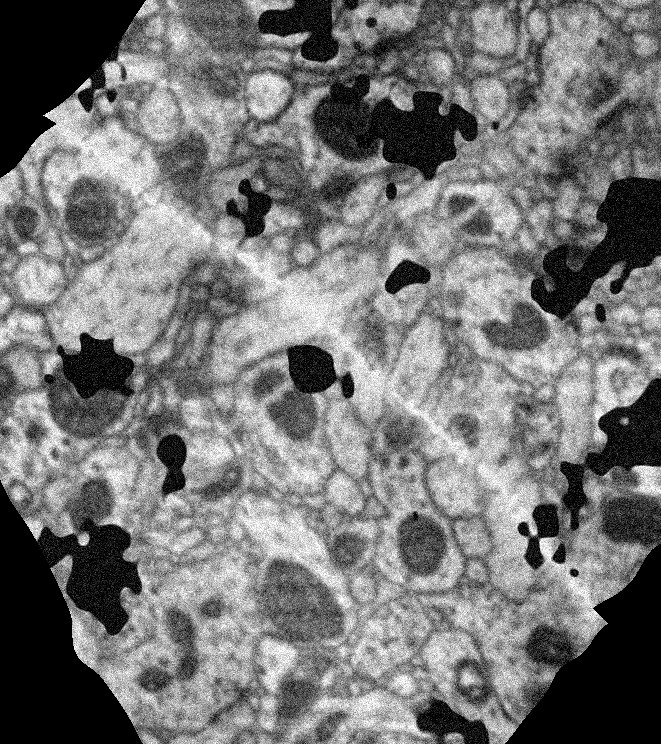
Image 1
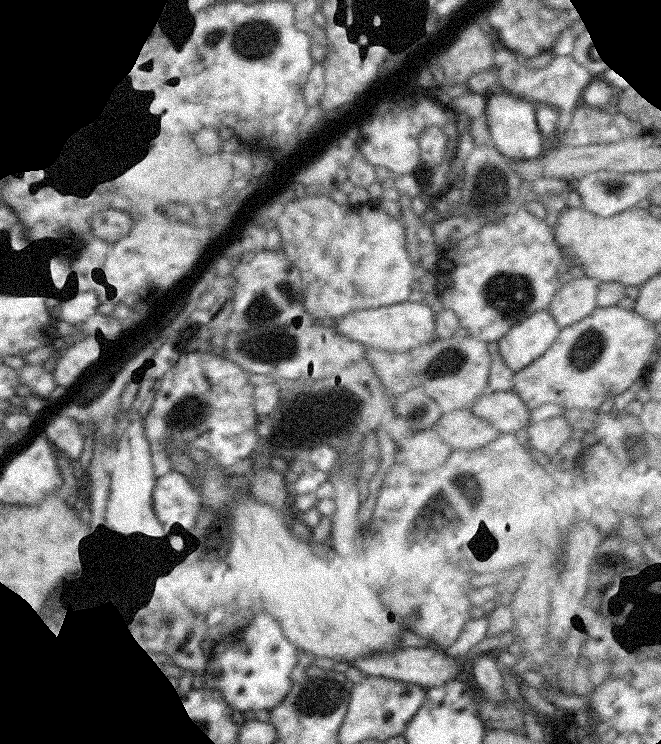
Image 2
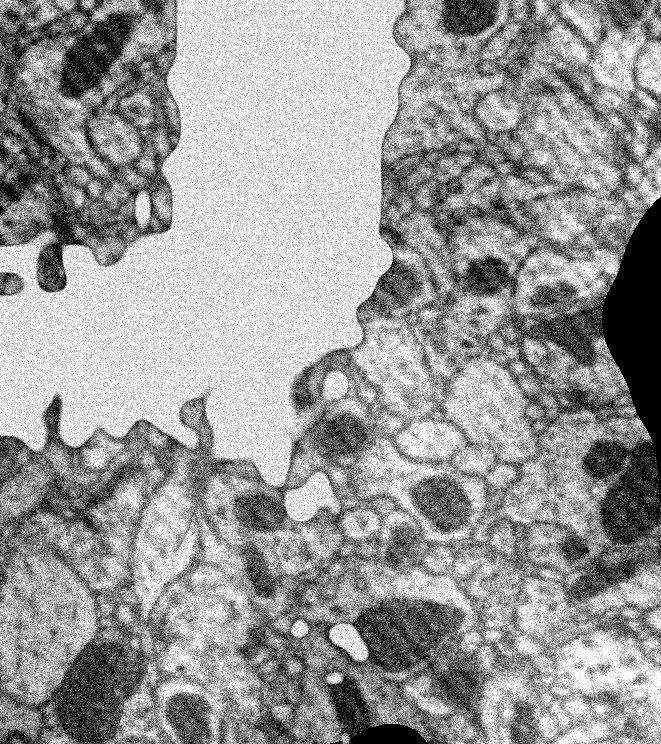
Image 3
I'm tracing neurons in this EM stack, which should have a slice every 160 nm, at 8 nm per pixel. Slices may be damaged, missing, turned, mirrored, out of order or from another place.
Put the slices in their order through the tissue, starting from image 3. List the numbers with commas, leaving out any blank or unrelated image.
3, 1, 2

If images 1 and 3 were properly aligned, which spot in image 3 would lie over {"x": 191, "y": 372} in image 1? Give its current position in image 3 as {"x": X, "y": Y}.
{"x": 144, "y": 602}

